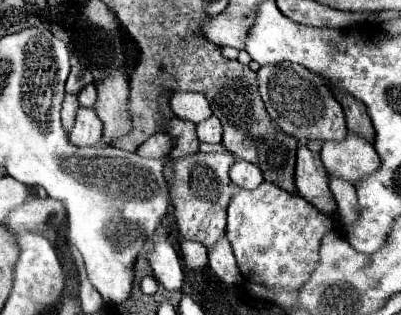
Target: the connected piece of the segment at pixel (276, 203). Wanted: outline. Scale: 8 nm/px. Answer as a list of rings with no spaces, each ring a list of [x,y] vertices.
[[[261,183],[257,189],[247,191],[239,189],[229,203],[227,209],[227,237],[233,247],[237,265],[241,269],[241,275],[247,281],[253,283],[265,283],[265,285],[285,285],[287,289],[299,289],[309,275],[313,273],[315,265],[319,263],[319,245],[325,233],[333,229],[333,221],[319,213],[311,203],[307,203],[299,195],[289,195],[287,191],[271,185]]]

